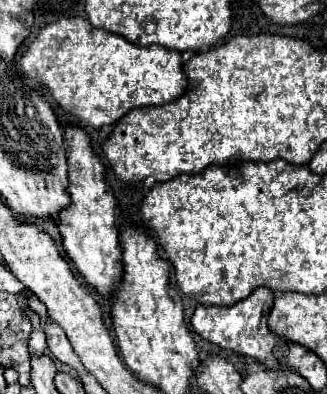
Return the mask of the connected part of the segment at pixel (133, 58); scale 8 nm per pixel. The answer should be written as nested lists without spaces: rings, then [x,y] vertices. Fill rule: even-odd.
[[[62,18],[60,22],[48,24],[40,30],[38,38],[26,48],[20,58],[22,70],[30,80],[44,84],[54,100],[64,108],[64,112],[78,118],[80,124],[90,124],[94,128],[112,126],[126,112],[140,106],[162,106],[180,98],[188,86],[188,78],[182,70],[182,54],[162,46],[134,46],[124,36],[114,32],[94,28],[86,18]]]

